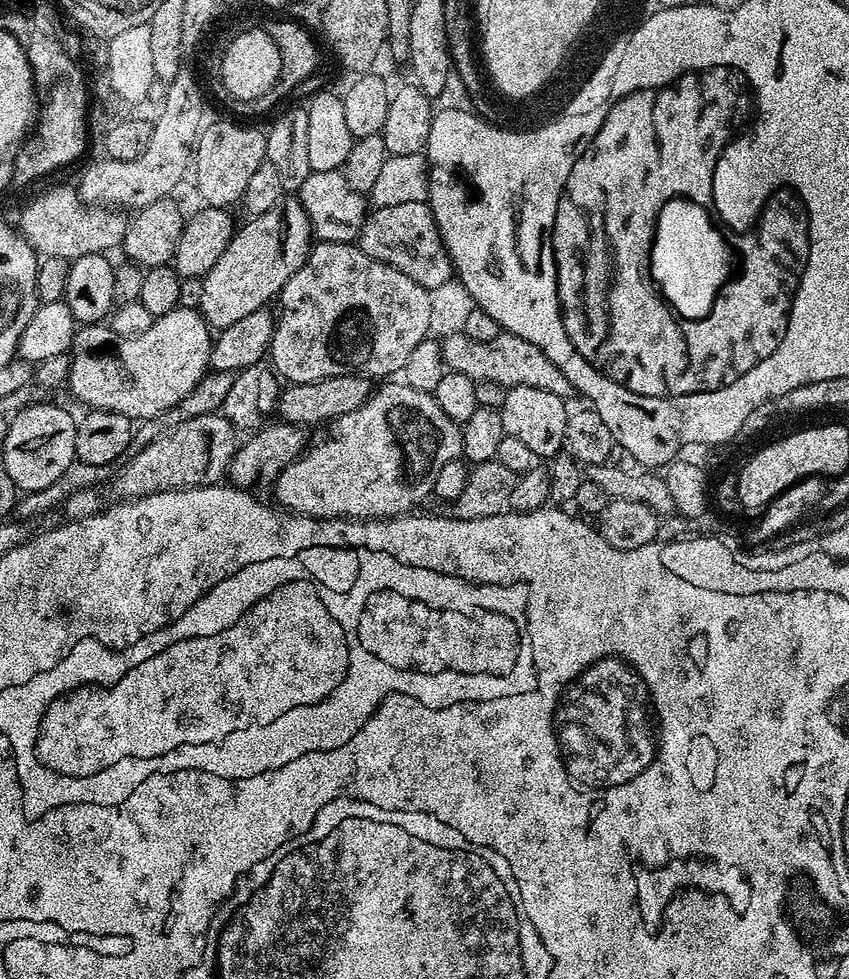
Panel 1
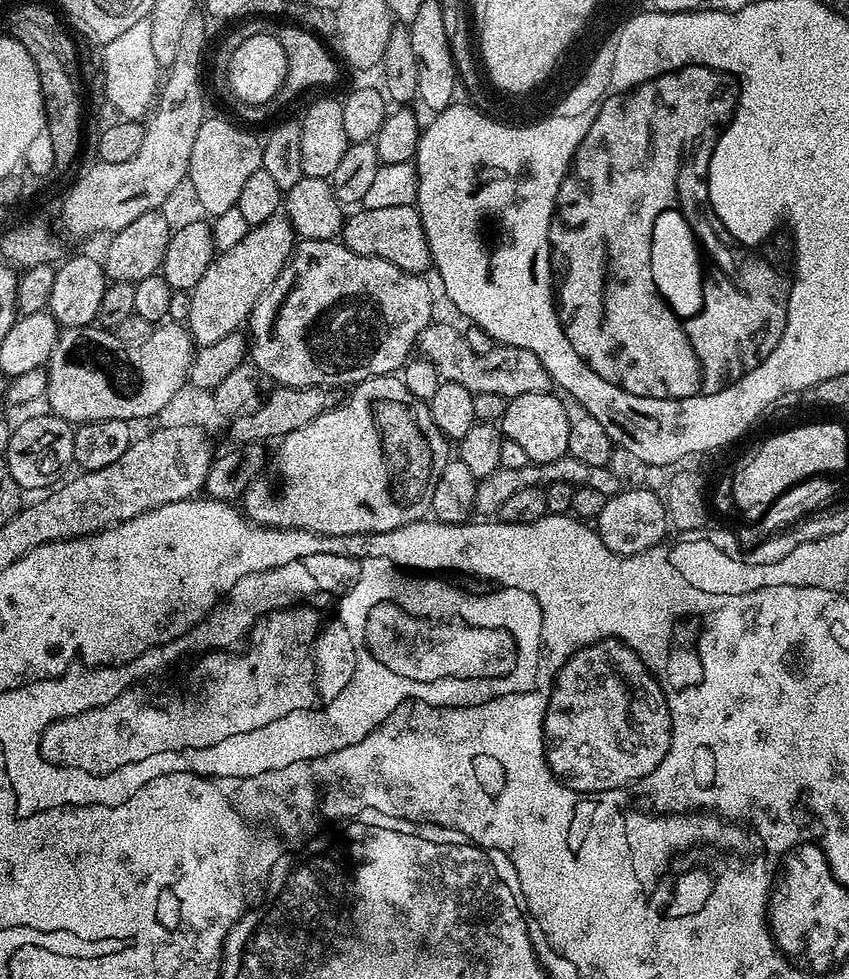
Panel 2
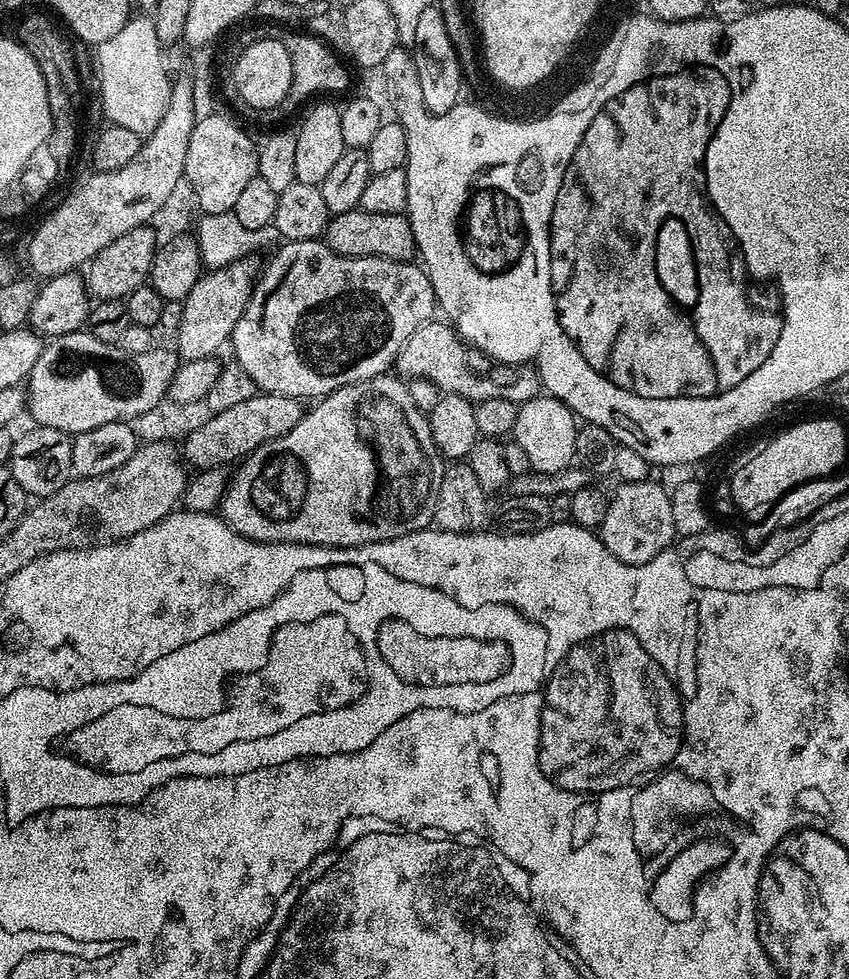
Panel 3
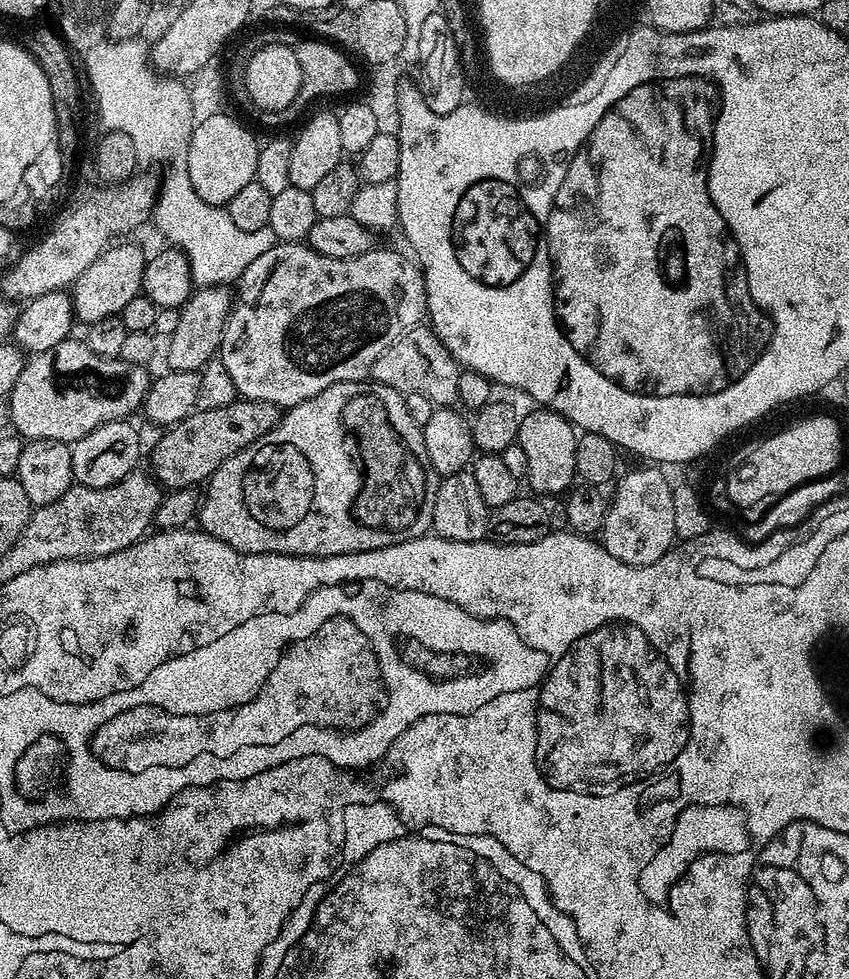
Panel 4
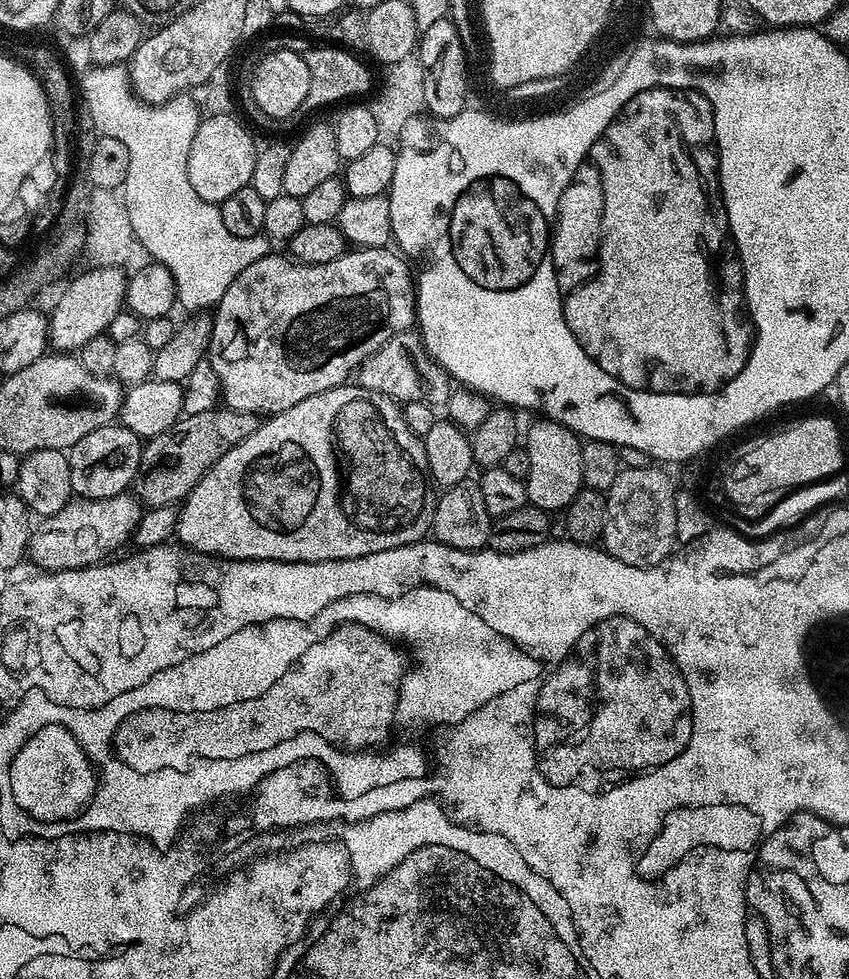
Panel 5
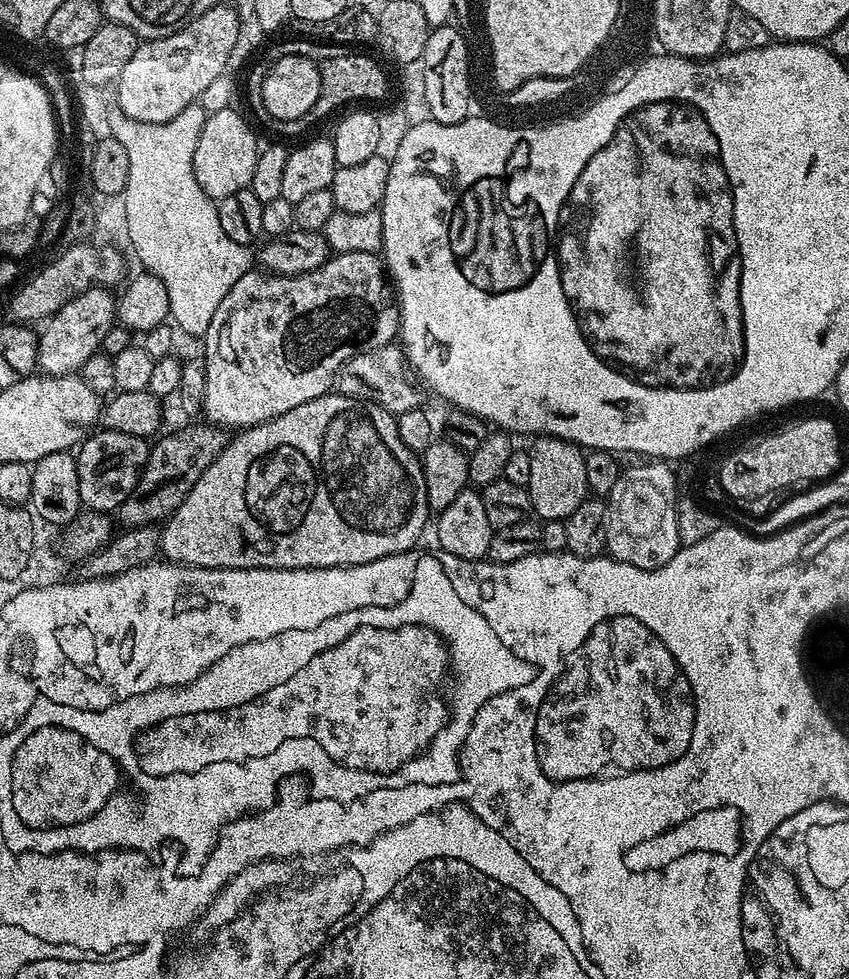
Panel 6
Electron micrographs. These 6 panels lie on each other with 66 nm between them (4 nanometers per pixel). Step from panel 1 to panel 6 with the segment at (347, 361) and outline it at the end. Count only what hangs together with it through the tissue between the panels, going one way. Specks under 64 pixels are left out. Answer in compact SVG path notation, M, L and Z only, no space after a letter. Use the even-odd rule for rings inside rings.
M342 252L333 255L318 270L301 276L274 276L263 270L249 270L246 274L242 274L242 278L238 278L238 282L234 282L234 286L230 286L230 294L226 294L226 298L222 298L222 306L218 306L212 319L212 325L208 327L202 337L202 343L204 343L202 357L205 360L203 415L211 423L225 430L233 430L232 428L243 430L253 428L256 424L265 424L267 420L273 420L294 410L294 406L302 406L302 402L310 402L319 396L329 395L330 389L335 385L338 370L347 360L354 358L354 354L362 354L366 350L374 350L393 343L397 339L399 330L400 305L384 267L383 259L377 253Z

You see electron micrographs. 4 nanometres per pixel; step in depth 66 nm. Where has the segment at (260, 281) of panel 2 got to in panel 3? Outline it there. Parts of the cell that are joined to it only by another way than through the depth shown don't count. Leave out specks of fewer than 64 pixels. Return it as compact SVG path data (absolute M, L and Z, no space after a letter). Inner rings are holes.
M245 258L225 268L205 271L198 282L194 282L194 290L190 290L183 301L181 324L174 331L174 348L181 361L216 356L219 348L231 341L234 326L238 326L238 318L242 318L242 310L246 310L246 302L252 297L252 286L258 279L258 264L256 268L254 261Z

